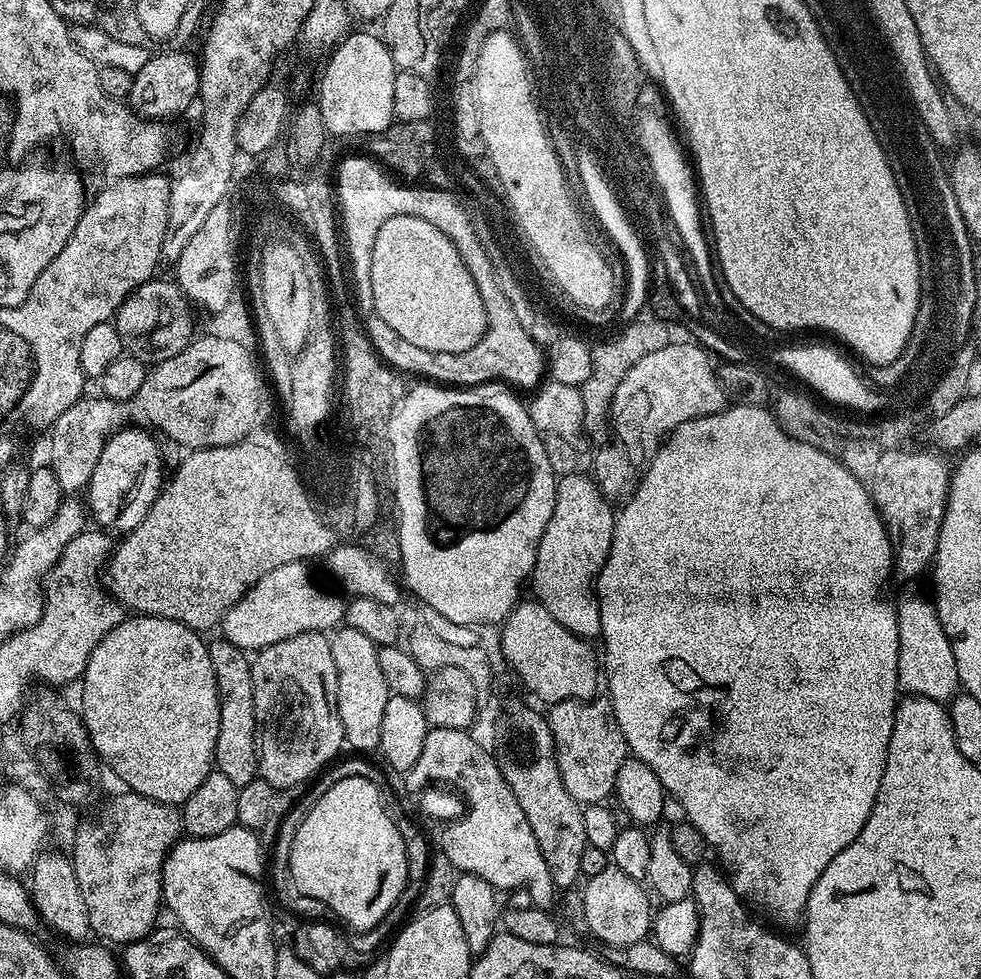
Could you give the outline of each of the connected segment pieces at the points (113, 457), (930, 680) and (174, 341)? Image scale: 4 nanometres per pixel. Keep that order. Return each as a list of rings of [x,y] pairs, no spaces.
[[[133,426],[115,432],[106,442],[102,458],[98,458],[92,481],[86,489],[87,507],[91,515],[92,512],[96,515],[96,520],[100,523],[97,525],[101,529],[120,532],[119,534],[132,532],[140,525],[142,518],[146,518],[150,506],[154,506],[154,502],[160,497],[166,472],[160,469],[160,444],[155,438],[157,439],[151,431]]]
[[[904,596],[896,604],[898,618],[898,682],[899,691],[909,696],[921,696],[941,702],[948,702],[957,695],[960,688],[958,666],[954,662],[954,650],[950,646],[950,638],[946,638],[946,630],[942,630],[942,622],[938,618],[938,610],[931,599],[924,596]]]
[[[153,278],[138,286],[122,302],[114,323],[124,343],[124,352],[138,358],[146,366],[155,366],[174,358],[192,343],[192,320],[188,317],[190,301],[171,279]]]

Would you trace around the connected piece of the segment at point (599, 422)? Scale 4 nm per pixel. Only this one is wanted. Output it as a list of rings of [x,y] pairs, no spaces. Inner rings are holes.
[[[637,319],[629,323],[629,328],[624,328],[613,340],[608,340],[605,344],[597,343],[592,350],[592,365],[590,366],[590,378],[579,387],[582,394],[582,410],[584,411],[584,435],[590,441],[593,440],[596,446],[604,446],[610,440],[610,413],[612,410],[612,399],[614,390],[618,382],[628,373],[630,368],[646,354],[664,347],[669,343],[669,329],[663,323],[655,319]]]

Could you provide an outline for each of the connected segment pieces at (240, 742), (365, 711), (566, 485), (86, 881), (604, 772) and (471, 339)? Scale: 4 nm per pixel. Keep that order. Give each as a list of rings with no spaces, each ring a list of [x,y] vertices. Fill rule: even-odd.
[[[217,638],[207,641],[210,666],[214,666],[214,678],[218,686],[220,713],[218,714],[218,742],[216,743],[215,771],[226,774],[236,788],[258,776],[258,737],[254,714],[254,682],[252,660],[243,648],[234,646],[229,640]]]
[[[340,626],[331,633],[330,650],[334,654],[334,670],[338,678],[338,686],[336,687],[336,709],[338,710],[338,718],[342,722],[342,730],[344,731],[344,743],[350,749],[357,748],[357,753],[368,754],[371,750],[379,749],[380,735],[382,734],[382,714],[386,714],[386,702],[389,698],[388,683],[382,674],[382,666],[378,666],[378,654],[376,653],[377,644],[370,638],[366,638],[366,634],[362,634],[358,630],[347,626]]]
[[[574,471],[568,476],[557,479],[554,514],[550,514],[550,522],[538,542],[536,561],[530,577],[530,588],[532,584],[531,595],[539,600],[542,606],[546,606],[546,610],[550,610],[550,614],[554,614],[554,618],[558,618],[558,622],[562,622],[562,626],[570,630],[570,634],[592,642],[600,636],[602,630],[600,603],[596,601],[594,591],[596,578],[610,554],[616,517],[613,505],[604,499],[595,479],[591,475],[580,475],[579,471]]]
[[[127,790],[121,791],[121,796],[112,796],[100,808],[100,813],[97,814],[96,819],[89,822],[85,828],[80,828],[76,832],[76,841],[72,844],[72,852],[70,851],[70,859],[74,866],[74,874],[78,878],[78,890],[82,890],[82,898],[88,907],[88,926],[93,933],[96,932],[101,941],[109,942],[113,940],[117,946],[125,944],[133,944],[135,940],[141,940],[142,937],[147,936],[149,932],[157,927],[156,915],[159,914],[160,908],[162,912],[162,881],[164,879],[164,859],[167,858],[169,850],[175,846],[181,839],[184,832],[184,817],[181,809],[174,804],[167,804],[166,802],[158,802],[154,798],[146,798],[137,792],[130,792]]]
[[[593,698],[587,700],[563,700],[547,709],[546,719],[554,736],[558,770],[562,774],[562,786],[566,786],[566,794],[574,798],[581,806],[605,803],[615,793],[618,766],[629,759],[628,743],[612,713],[611,703],[607,699]]]
[[[414,217],[386,218],[374,234],[366,279],[373,294],[374,316],[388,327],[385,329],[391,335],[406,338],[410,346],[458,354],[470,350],[487,328],[482,298],[465,257],[430,221]]]

